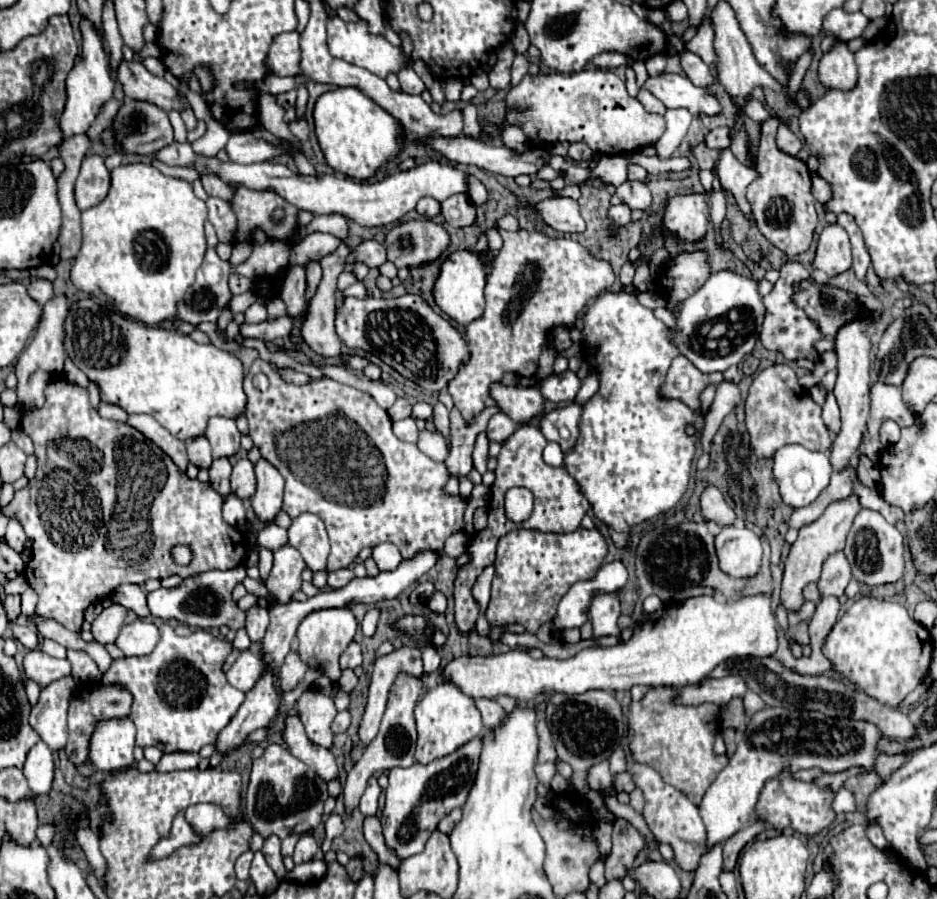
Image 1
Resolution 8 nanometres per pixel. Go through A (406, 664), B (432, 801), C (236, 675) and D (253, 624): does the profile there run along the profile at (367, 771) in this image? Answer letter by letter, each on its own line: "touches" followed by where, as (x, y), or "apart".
A: touches (388, 700)
B: touches (401, 766)
C: apart
D: apart

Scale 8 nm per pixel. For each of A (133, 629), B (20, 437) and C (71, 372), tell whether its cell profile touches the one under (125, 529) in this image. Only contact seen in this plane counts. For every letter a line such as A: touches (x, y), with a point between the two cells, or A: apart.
A: apart
B: touches (29, 438)
C: touches (73, 382)

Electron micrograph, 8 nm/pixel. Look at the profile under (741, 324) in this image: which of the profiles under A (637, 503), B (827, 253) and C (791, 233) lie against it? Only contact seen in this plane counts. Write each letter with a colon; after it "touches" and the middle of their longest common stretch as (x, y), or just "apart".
A: touches (674, 343)
B: apart
C: apart

